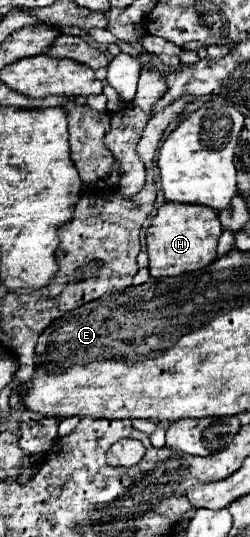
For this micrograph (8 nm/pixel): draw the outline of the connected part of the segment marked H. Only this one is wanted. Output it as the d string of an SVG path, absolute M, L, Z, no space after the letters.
M165 203L151 219L151 227L145 233L151 277L175 277L207 267L217 259L217 241L221 233L219 215L209 207Z

